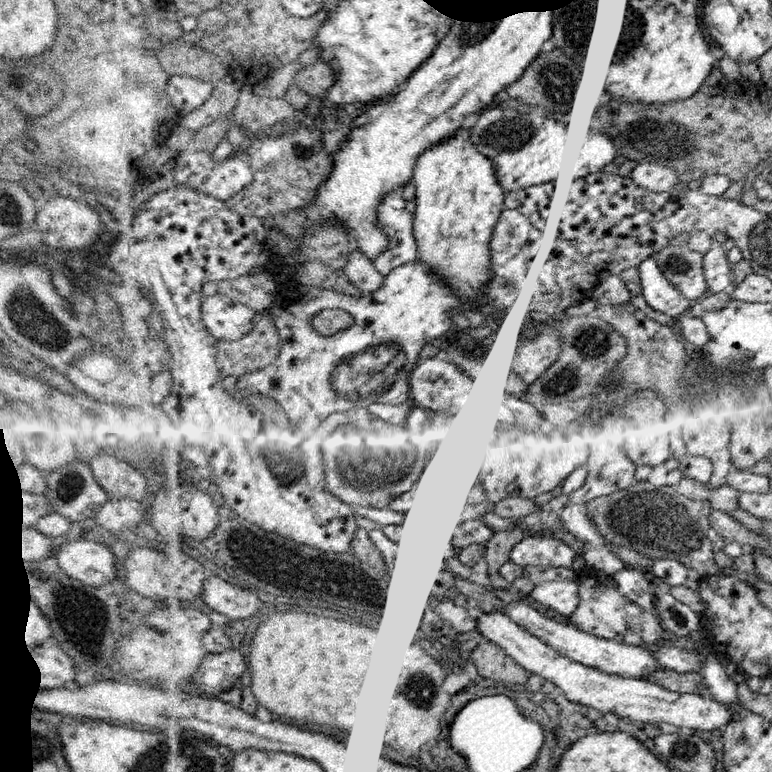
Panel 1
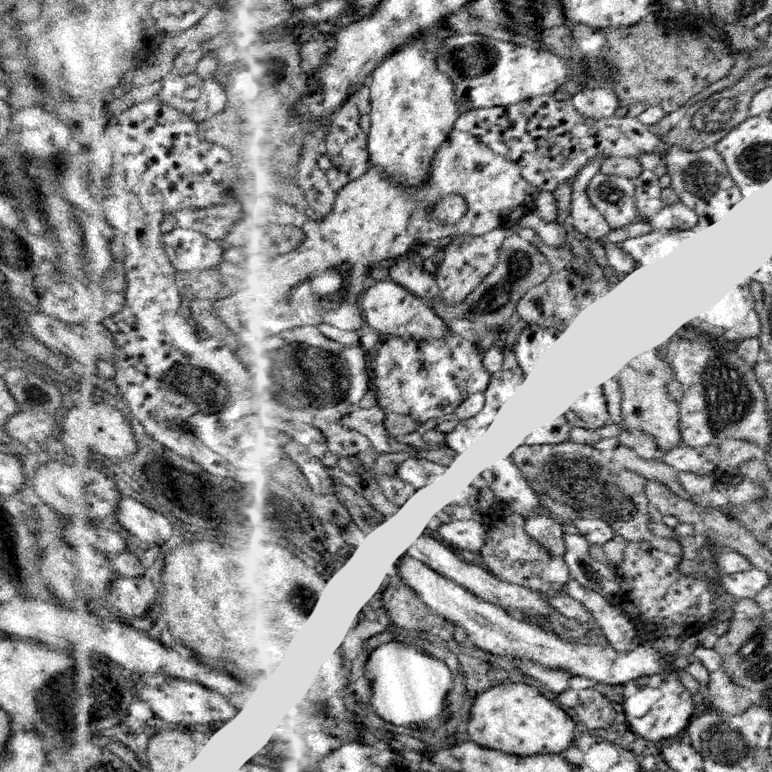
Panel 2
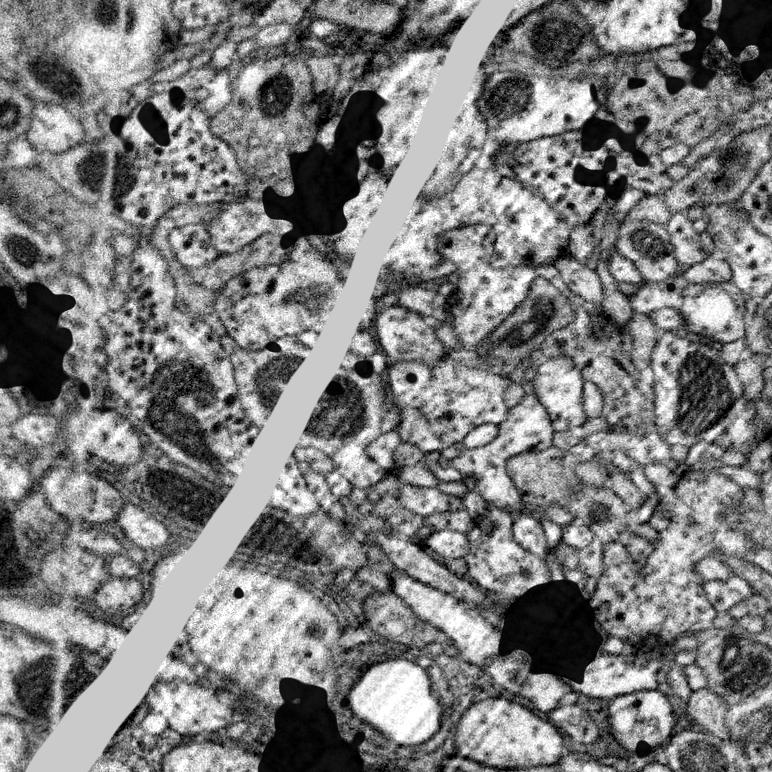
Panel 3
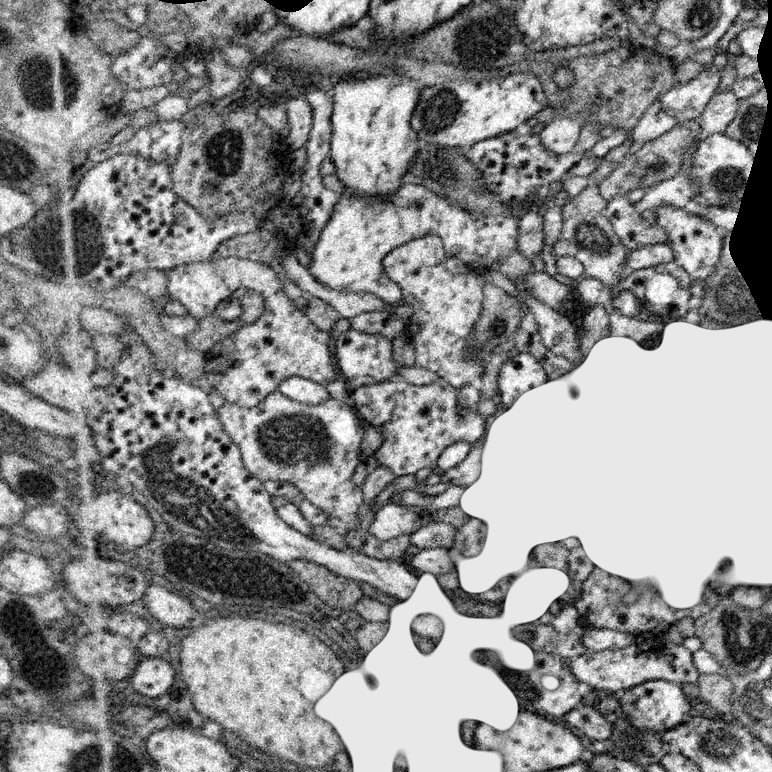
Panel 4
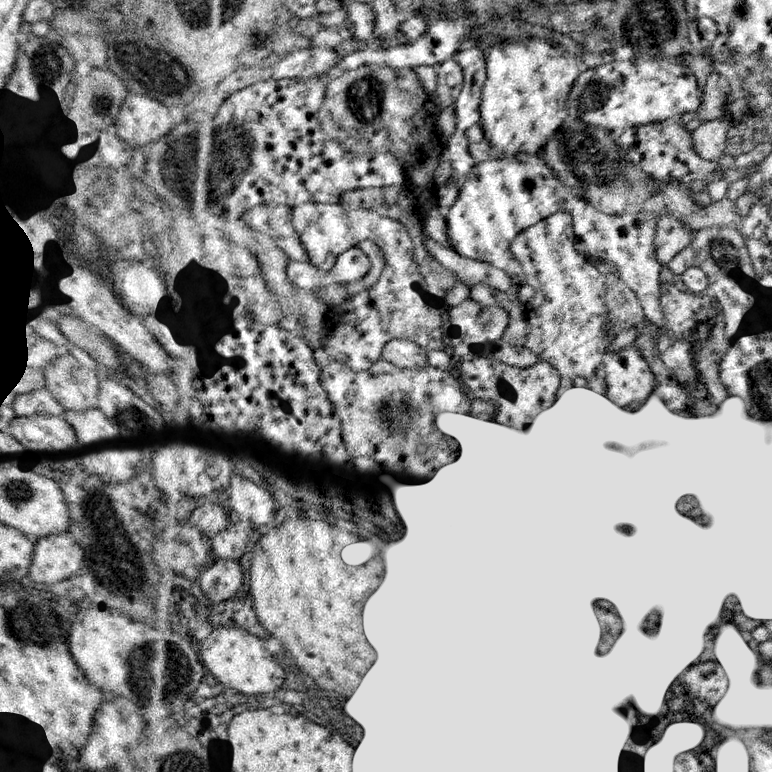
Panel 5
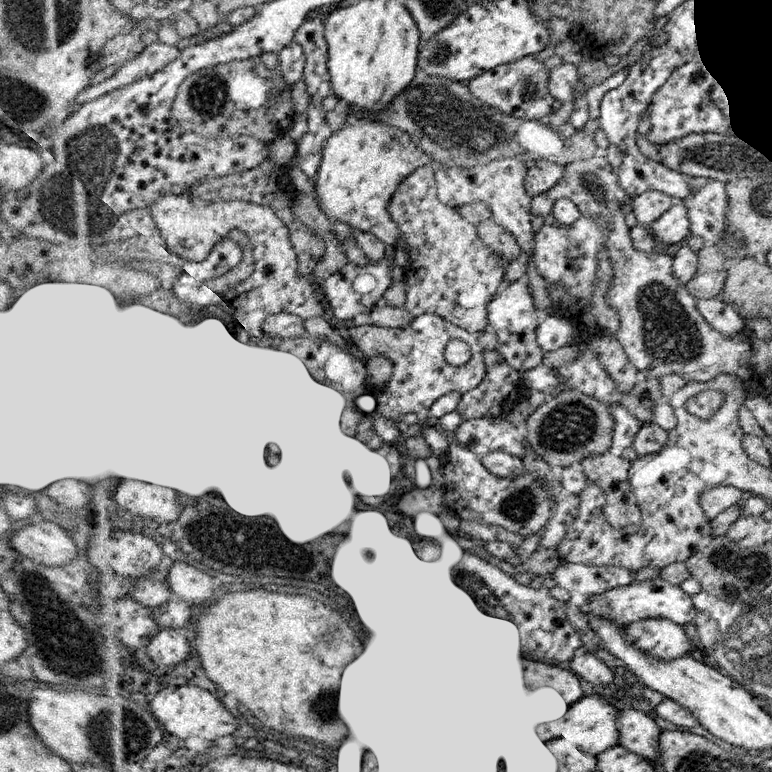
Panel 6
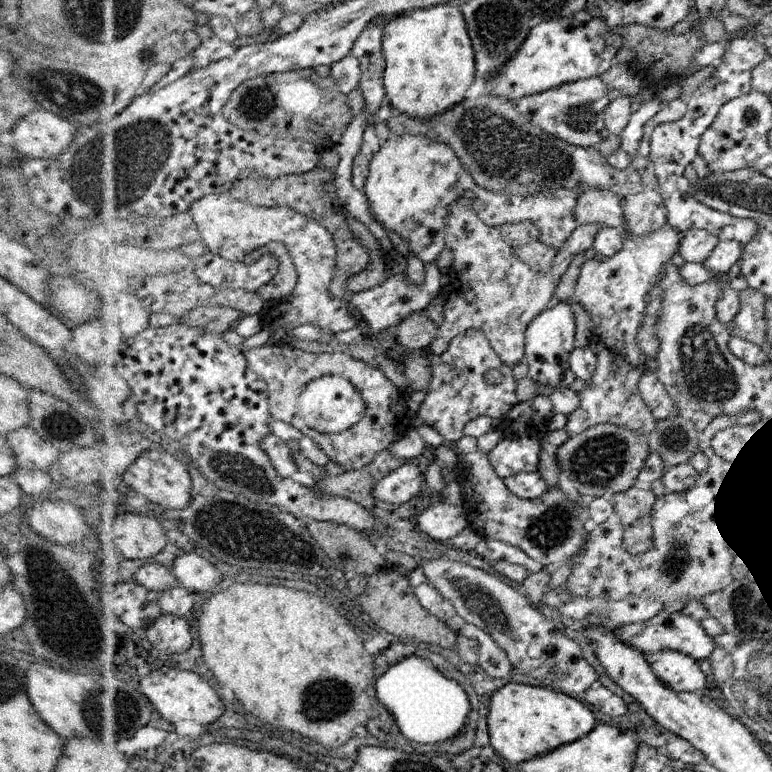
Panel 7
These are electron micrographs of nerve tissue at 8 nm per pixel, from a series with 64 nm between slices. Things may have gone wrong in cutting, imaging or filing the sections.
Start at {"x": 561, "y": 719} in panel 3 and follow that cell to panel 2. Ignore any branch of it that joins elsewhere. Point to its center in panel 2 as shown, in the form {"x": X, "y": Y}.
{"x": 597, "y": 711}

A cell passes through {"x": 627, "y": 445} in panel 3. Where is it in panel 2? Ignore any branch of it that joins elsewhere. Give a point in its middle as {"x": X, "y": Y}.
{"x": 686, "y": 459}

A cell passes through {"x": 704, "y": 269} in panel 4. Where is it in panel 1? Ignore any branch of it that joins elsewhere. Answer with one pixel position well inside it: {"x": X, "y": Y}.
{"x": 616, "y": 224}

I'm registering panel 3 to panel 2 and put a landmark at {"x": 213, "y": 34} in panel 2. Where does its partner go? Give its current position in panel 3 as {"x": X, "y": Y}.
{"x": 225, "y": 36}

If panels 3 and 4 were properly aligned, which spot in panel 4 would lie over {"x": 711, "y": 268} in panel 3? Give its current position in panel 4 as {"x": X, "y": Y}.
{"x": 650, "y": 250}

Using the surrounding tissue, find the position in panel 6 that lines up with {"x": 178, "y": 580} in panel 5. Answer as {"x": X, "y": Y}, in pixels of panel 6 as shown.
{"x": 123, "y": 648}

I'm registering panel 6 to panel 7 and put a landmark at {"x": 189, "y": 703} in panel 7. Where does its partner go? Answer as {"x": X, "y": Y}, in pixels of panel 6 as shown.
{"x": 197, "y": 720}

